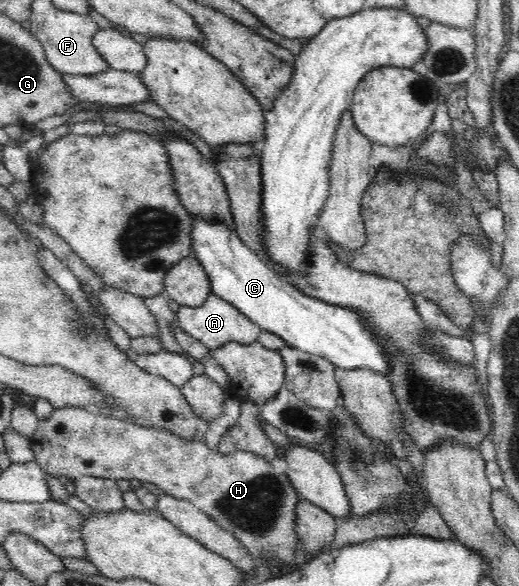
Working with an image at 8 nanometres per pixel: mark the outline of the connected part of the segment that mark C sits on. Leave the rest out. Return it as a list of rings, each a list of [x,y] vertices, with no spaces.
[[[191,215],[194,222],[192,256],[202,265],[204,272],[208,275],[211,290],[216,296],[232,304],[263,331],[278,335],[288,347],[297,348],[314,356],[321,356],[340,369],[370,369],[388,378],[393,368],[390,365],[390,359],[380,347],[378,339],[372,335],[372,331],[364,325],[362,315],[356,309],[326,303],[302,293],[288,280],[284,280],[270,264],[262,261],[260,255],[256,255],[252,249],[248,248],[246,243],[240,239],[235,228],[229,228],[216,219],[206,220],[198,215]]]

